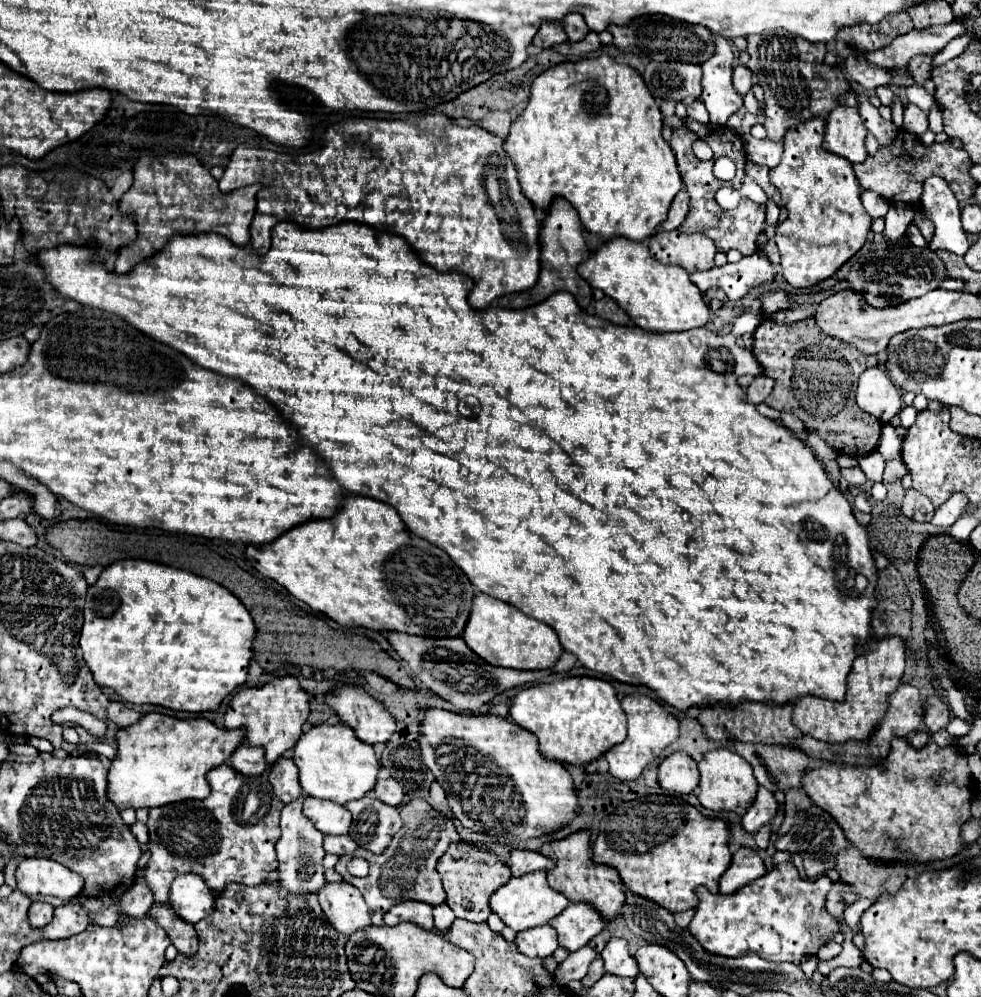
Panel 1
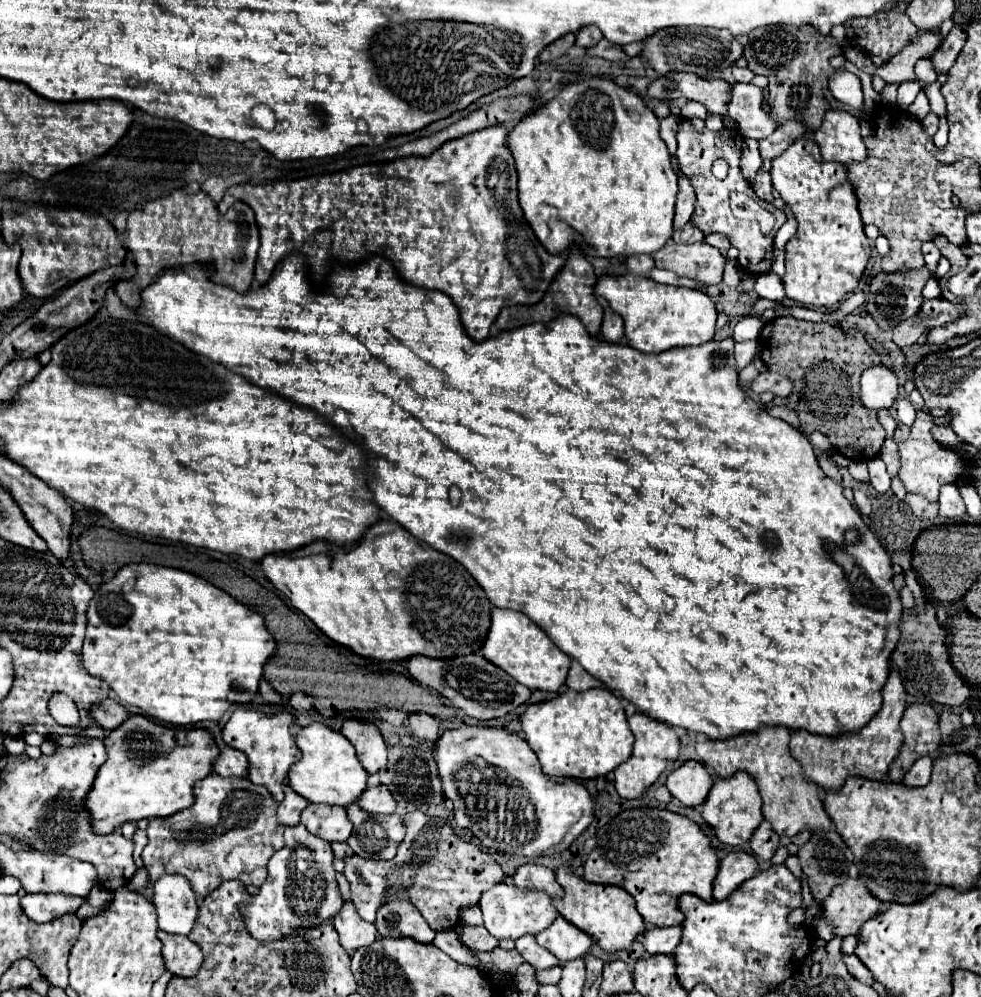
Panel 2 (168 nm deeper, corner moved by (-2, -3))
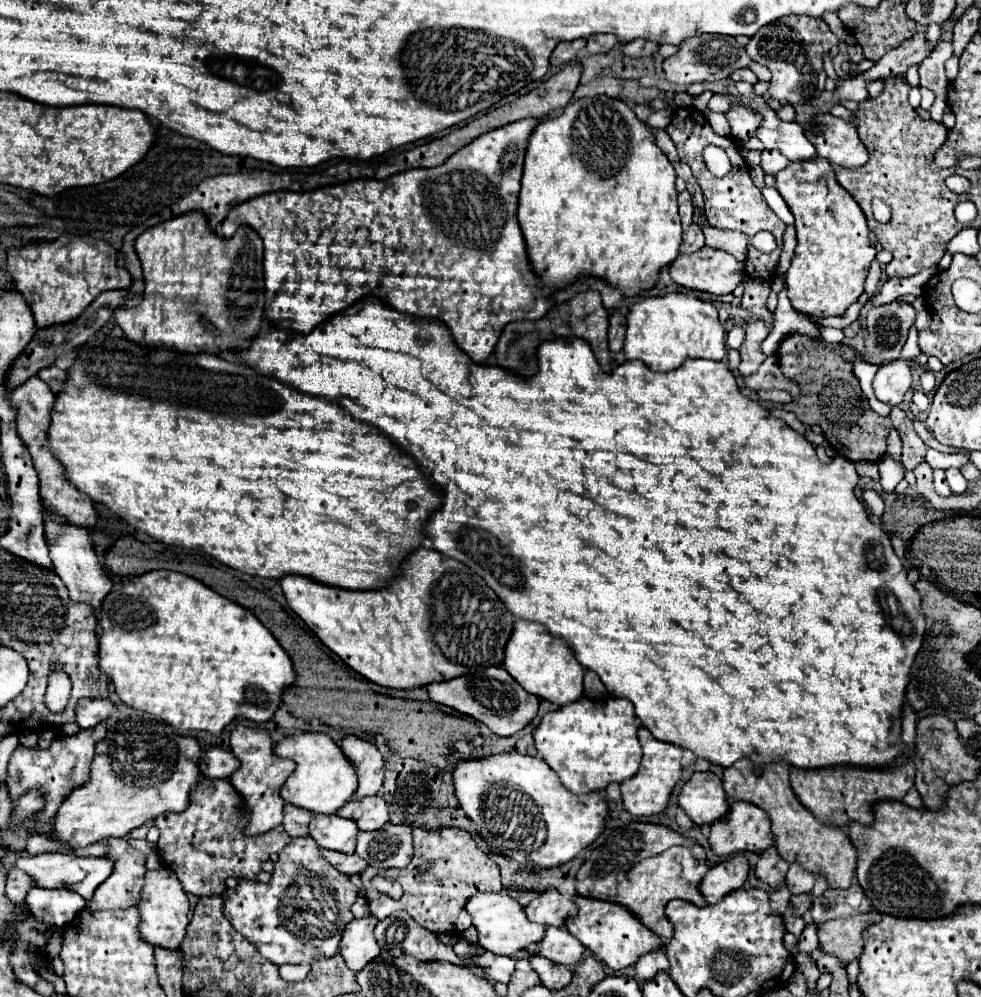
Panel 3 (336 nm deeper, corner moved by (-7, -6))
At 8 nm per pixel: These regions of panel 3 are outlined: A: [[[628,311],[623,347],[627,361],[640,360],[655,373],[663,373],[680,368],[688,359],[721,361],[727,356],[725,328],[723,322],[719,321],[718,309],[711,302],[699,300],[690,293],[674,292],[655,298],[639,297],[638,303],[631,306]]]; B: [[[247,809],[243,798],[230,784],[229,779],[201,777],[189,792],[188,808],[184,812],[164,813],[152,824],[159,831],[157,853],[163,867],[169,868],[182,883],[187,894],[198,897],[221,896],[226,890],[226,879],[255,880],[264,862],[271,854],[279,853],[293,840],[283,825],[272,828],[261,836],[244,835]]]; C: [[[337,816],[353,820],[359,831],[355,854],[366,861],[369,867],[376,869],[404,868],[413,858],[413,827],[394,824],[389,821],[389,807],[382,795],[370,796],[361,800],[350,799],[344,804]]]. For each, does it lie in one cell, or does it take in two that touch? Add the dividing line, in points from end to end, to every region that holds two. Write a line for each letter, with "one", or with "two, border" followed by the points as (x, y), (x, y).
A: one
B: one
C: two, border (388, 820), (377, 830), (359, 831)

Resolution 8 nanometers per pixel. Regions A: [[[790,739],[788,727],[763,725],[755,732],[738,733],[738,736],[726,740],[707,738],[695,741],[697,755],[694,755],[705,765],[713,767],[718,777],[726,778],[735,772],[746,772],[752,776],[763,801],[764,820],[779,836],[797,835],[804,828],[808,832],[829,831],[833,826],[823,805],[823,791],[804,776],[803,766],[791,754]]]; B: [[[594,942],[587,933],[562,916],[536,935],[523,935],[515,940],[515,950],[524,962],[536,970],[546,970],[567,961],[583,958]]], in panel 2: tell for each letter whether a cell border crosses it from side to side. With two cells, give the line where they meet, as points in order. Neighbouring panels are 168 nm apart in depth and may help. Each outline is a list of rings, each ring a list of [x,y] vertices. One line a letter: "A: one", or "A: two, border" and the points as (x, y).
A: one
B: two, border (536, 936), (535, 939), (560, 963)

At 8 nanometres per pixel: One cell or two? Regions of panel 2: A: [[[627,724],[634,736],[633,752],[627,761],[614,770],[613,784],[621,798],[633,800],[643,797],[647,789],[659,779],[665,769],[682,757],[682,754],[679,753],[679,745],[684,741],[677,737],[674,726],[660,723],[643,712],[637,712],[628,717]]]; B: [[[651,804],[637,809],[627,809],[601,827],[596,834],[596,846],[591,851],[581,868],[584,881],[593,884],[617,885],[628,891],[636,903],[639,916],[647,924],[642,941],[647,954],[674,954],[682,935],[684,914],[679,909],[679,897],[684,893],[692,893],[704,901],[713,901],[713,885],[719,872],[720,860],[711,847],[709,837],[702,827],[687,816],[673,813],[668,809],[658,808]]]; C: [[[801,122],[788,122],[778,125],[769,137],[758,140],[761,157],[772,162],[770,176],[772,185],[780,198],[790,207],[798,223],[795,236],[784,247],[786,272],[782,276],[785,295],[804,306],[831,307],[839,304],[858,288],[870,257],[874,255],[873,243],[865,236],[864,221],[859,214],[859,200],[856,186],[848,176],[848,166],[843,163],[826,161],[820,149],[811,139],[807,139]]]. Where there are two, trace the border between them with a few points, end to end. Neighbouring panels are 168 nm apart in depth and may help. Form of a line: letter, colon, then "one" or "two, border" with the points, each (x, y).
A: one
B: two, border (647, 925), (649, 923), (659, 927), (681, 925)
C: two, border (804, 136), (799, 136), (772, 162)

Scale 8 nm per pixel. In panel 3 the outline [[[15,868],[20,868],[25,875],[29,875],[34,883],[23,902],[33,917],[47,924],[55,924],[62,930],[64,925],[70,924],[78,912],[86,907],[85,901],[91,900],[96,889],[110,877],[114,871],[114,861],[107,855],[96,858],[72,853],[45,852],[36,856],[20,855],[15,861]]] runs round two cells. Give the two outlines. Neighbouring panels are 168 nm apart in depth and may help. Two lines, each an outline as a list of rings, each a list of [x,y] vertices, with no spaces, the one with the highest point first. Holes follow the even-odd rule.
[[[45,852],[36,856],[23,854],[20,855],[15,861],[15,868],[20,868],[29,875],[34,885],[39,888],[46,889],[60,889],[69,888],[82,896],[83,900],[91,900],[94,897],[96,889],[103,885],[112,871],[114,871],[114,861],[107,855],[96,858],[96,856],[77,856],[72,853],[60,852]]]
[[[36,885],[29,889],[23,903],[28,906],[30,913],[37,920],[55,924],[61,930],[86,907],[82,896],[69,888],[46,889]]]

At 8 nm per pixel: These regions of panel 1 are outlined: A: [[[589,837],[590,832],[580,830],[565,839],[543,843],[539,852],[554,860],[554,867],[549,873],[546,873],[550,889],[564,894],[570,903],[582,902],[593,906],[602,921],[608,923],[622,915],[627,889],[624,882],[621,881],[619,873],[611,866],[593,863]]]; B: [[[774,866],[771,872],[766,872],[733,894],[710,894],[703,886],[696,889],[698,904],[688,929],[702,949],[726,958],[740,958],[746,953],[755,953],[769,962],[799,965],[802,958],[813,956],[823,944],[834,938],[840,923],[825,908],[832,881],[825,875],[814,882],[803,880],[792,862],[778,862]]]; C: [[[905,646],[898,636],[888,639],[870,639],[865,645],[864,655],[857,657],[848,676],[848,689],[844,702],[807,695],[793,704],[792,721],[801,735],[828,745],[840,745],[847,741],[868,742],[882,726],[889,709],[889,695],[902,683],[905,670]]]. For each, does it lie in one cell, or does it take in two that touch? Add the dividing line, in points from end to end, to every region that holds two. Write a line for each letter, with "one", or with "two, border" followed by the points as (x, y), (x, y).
A: one
B: one
C: one

